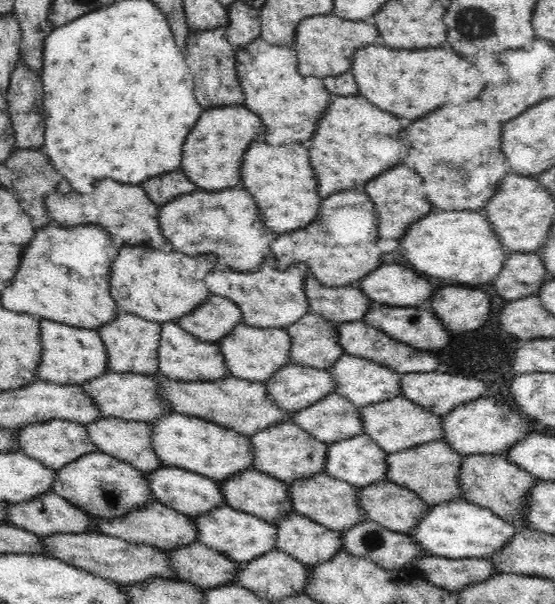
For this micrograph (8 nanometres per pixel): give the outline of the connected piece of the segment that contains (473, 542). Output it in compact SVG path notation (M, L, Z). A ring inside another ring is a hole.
M460 499L431 506L431 509L421 517L421 521L407 534L421 549L429 551L433 556L487 559L508 544L517 531L515 525L497 517L491 510Z

